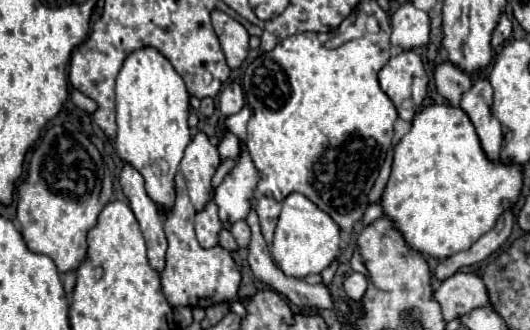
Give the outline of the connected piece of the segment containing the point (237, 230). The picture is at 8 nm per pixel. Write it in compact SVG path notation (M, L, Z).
M245 221L233 223L233 225L231 225L231 233L233 233L233 237L235 237L235 241L237 241L239 247L247 247L247 245L249 245L251 229L249 229L249 225L247 225Z

